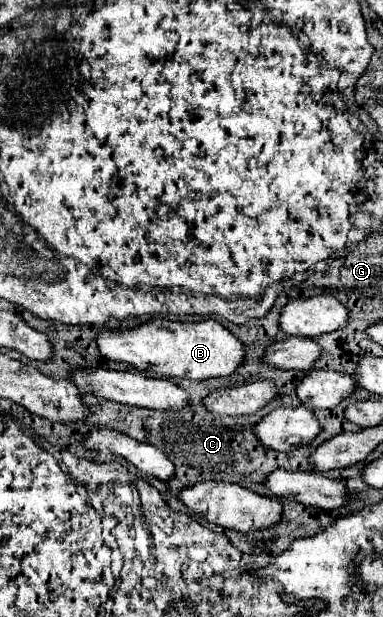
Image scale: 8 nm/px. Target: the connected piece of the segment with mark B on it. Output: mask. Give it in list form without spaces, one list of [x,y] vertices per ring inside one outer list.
[[[155,319],[131,329],[103,329],[97,333],[95,343],[103,357],[135,367],[137,371],[153,371],[163,377],[185,377],[185,379],[211,379],[231,375],[243,363],[241,341],[215,319],[199,323]]]

